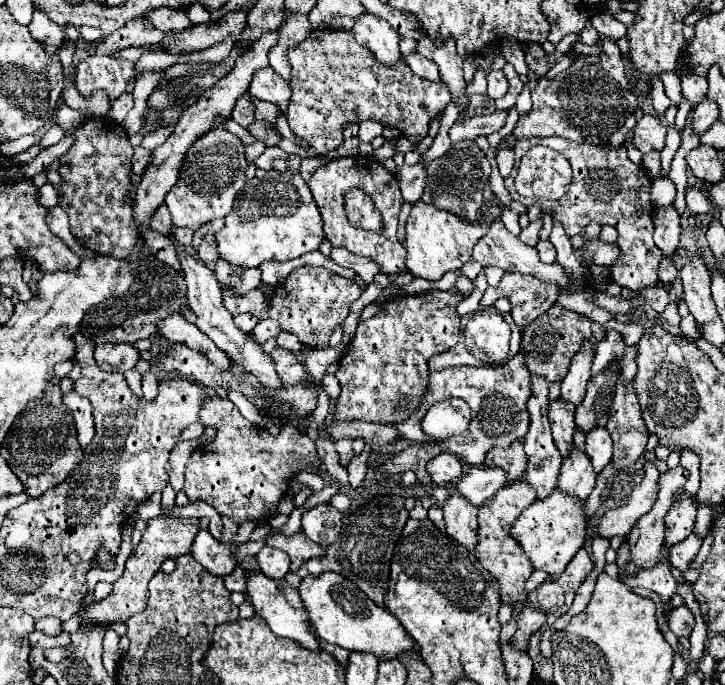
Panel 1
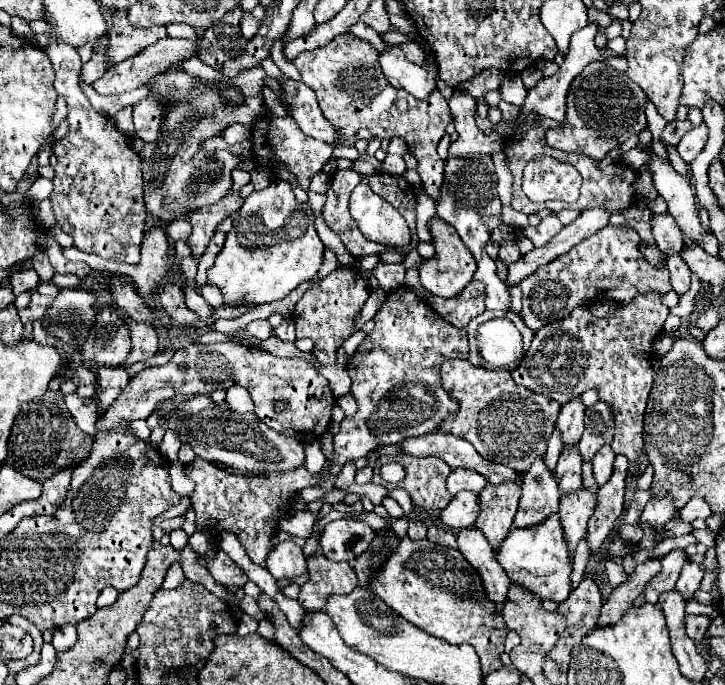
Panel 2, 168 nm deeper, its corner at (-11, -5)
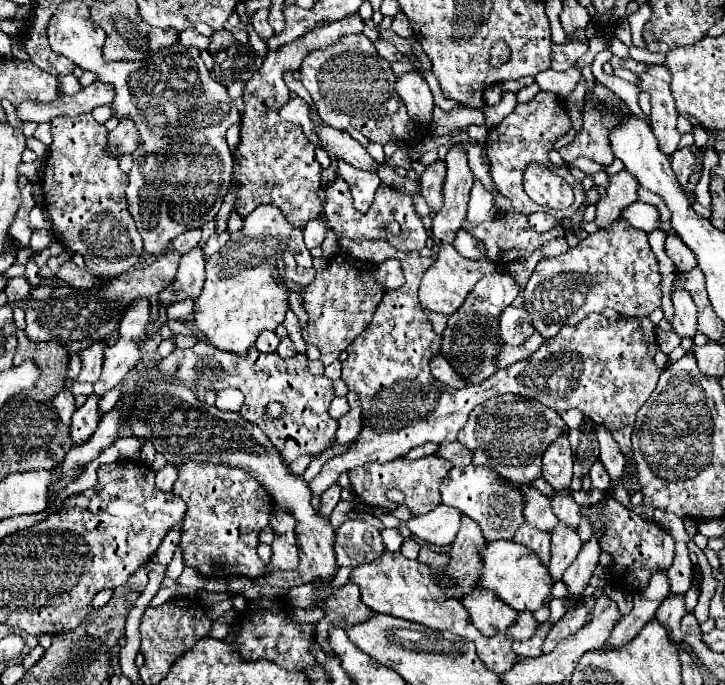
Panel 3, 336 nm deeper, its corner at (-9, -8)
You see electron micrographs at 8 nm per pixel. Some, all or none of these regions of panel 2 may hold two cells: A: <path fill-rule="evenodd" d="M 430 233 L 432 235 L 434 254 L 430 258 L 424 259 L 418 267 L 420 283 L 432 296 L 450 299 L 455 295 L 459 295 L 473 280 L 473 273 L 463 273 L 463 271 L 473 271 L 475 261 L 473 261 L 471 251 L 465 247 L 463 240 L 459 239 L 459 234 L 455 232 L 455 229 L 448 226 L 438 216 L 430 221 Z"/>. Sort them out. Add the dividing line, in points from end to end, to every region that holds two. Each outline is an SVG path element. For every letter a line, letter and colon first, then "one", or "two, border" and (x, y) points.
A: one

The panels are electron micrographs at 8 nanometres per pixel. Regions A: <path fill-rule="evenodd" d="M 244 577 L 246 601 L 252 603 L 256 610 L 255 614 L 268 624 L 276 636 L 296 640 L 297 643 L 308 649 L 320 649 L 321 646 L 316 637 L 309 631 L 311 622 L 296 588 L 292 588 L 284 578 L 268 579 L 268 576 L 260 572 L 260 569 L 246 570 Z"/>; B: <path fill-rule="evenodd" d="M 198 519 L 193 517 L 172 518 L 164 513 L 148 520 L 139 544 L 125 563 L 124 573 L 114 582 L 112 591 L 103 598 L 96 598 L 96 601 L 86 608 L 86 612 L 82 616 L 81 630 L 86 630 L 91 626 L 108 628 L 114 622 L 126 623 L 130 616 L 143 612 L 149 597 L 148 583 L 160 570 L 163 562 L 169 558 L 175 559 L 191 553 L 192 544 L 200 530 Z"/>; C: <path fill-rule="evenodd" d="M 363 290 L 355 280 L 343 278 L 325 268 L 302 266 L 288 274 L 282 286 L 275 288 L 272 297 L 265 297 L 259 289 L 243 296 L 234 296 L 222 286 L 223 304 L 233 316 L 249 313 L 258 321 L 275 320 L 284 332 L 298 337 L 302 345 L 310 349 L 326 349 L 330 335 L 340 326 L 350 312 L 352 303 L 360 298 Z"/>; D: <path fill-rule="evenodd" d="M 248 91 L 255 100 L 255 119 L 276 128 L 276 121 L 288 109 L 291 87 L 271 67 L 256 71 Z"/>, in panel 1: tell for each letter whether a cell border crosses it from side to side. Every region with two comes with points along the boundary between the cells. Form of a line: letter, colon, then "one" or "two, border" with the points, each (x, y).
A: one
B: one
C: one
D: two, border (255, 100), (272, 102), (283, 112)

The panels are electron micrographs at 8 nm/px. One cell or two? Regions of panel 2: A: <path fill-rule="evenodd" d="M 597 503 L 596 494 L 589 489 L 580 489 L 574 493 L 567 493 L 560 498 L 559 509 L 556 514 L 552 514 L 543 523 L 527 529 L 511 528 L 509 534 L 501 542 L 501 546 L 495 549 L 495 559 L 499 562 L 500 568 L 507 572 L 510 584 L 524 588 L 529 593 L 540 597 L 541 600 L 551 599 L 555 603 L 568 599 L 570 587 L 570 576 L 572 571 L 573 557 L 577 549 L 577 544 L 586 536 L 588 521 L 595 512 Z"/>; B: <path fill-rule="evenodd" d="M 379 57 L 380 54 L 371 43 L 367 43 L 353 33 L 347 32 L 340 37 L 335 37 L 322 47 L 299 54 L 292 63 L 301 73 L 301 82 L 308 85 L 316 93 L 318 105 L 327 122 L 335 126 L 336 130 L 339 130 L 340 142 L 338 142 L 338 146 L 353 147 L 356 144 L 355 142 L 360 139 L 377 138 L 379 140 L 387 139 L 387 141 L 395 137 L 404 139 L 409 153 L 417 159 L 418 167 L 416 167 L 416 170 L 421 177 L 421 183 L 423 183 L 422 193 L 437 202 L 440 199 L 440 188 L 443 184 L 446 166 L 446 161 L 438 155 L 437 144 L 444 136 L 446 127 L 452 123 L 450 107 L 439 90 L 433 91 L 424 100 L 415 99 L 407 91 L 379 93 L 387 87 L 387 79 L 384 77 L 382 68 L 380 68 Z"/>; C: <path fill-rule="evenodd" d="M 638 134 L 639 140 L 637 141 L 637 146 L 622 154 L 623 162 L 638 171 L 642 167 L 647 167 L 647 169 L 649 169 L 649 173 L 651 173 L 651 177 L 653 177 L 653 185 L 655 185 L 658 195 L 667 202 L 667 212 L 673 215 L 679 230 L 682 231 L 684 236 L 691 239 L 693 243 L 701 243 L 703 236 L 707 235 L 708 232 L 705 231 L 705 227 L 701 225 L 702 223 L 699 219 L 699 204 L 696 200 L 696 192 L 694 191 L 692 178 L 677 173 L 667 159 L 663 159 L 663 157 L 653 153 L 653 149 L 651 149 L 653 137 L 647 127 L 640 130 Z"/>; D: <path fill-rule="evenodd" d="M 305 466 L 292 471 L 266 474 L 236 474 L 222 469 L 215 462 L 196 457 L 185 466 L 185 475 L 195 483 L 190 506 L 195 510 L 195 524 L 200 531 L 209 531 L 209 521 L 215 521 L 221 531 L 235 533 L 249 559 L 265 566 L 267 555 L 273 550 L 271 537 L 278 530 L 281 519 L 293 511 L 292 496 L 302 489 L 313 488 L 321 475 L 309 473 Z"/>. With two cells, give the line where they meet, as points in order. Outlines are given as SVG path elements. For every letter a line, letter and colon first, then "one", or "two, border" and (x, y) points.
A: two, border (557, 513), (562, 537), (566, 543), (566, 551), (572, 563)
B: one
C: two, border (636, 147), (647, 152), (642, 166)
D: one

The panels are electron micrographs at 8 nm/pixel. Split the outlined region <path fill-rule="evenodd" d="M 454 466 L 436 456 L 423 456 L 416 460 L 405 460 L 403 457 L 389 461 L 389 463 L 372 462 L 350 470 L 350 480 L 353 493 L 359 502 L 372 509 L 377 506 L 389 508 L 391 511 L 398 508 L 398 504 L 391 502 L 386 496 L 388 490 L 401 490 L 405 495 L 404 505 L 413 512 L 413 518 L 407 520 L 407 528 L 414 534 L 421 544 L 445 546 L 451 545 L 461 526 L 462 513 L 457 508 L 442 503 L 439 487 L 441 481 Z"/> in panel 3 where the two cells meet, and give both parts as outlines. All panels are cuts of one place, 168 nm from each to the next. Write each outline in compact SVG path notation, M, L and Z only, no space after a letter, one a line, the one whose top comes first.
M423 456L416 460L405 460L403 457L389 461L389 463L372 462L350 470L350 480L353 493L359 502L366 504L367 508L372 509L377 506L389 508L391 511L398 508L398 504L391 502L386 496L388 490L401 490L405 495L404 505L409 508L412 514L426 514L437 508L442 503L439 487L441 481L447 477L447 473L454 466L446 463L436 456Z
M443 503L426 514L413 515L407 528L421 544L451 545L461 526L462 513Z

